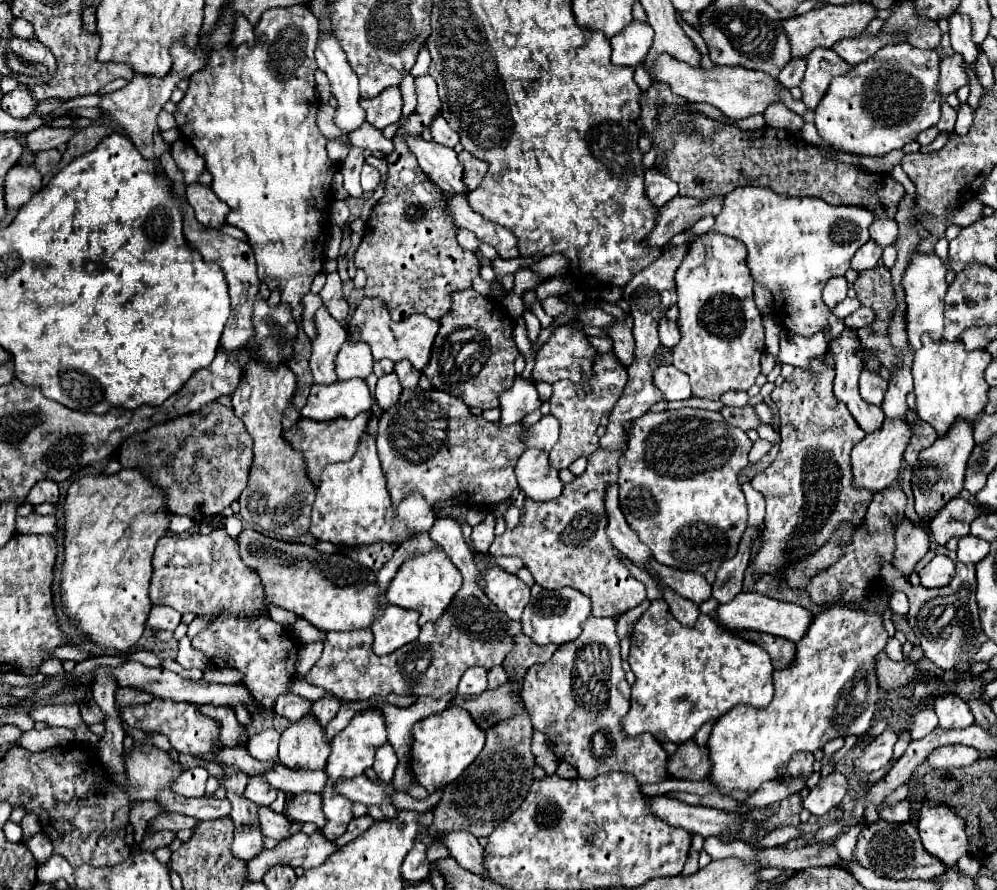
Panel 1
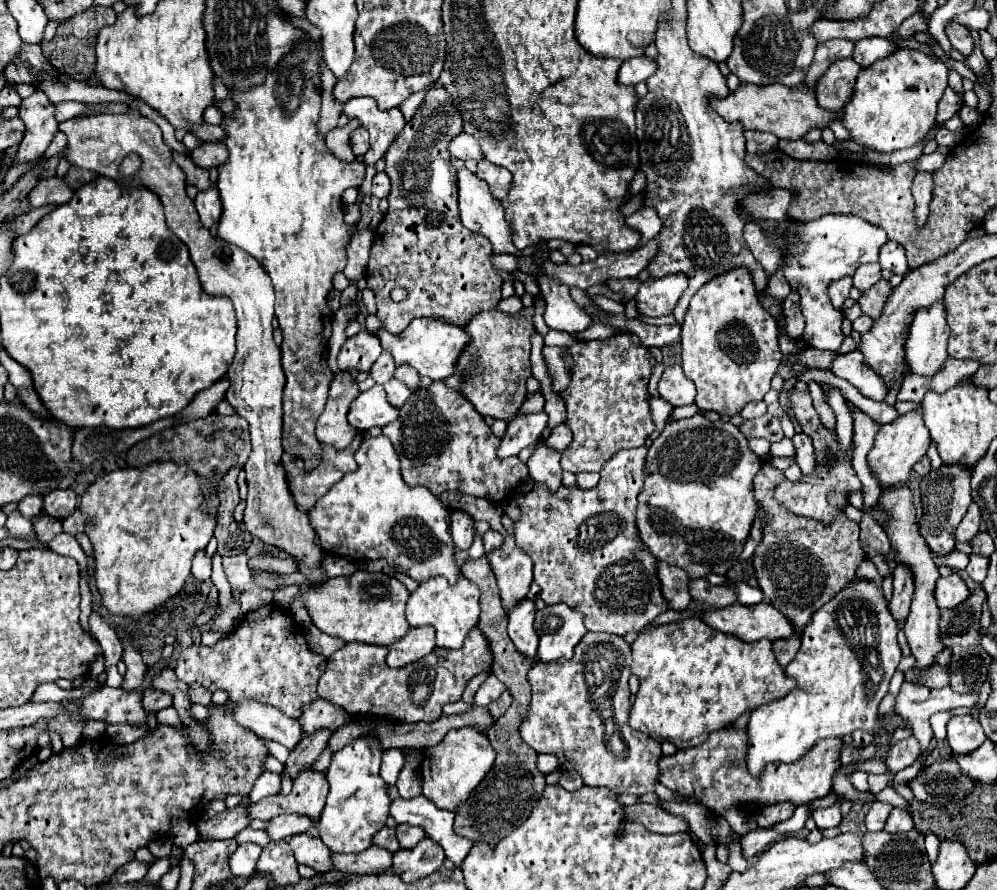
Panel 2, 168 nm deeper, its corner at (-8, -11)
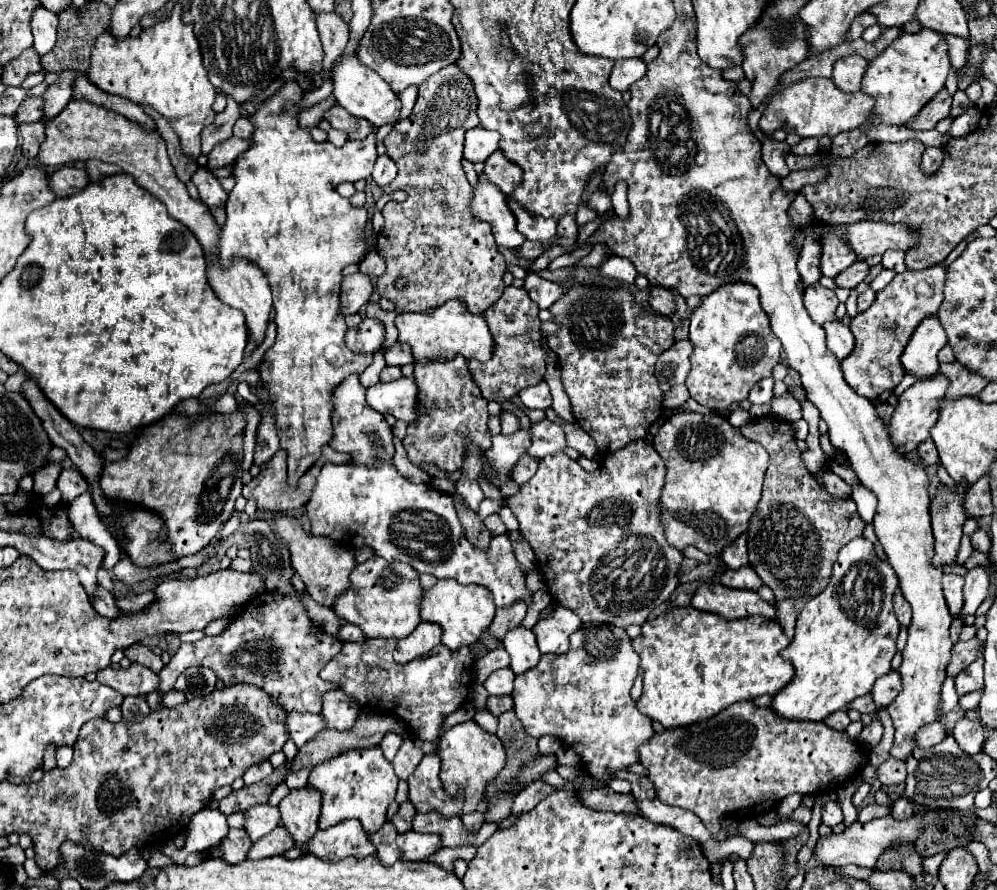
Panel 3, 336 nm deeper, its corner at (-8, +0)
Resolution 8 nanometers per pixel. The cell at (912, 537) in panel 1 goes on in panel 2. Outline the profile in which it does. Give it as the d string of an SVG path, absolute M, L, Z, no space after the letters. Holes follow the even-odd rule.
M898 565L896 571L894 571L894 595L890 599L890 613L900 623L904 623L906 617L908 617L912 593L914 593L912 573L904 565Z

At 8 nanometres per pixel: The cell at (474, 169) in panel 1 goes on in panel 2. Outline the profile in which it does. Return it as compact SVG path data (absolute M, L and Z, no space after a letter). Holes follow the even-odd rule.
M482 159L478 163L478 173L476 175L478 175L478 179L488 183L494 197L506 199L506 195L510 191L510 183L512 183L512 175L510 175L508 169L502 169L502 167L490 163L488 159Z

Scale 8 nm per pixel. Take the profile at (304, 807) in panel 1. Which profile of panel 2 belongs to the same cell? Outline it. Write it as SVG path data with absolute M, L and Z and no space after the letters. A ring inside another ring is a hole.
M284 813L284 815L278 815L276 819L268 821L266 833L268 833L270 841L280 841L284 837L304 833L304 831L308 831L308 827L312 827L312 823L306 817Z

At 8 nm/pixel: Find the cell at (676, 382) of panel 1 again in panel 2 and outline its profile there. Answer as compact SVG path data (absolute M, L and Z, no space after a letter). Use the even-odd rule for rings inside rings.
M672 365L668 367L658 383L658 393L664 401L672 403L674 407L680 405L690 405L694 403L696 397L696 387L694 383L684 375L680 365Z

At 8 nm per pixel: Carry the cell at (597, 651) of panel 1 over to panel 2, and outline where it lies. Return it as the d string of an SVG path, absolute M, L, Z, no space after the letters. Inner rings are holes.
M586 633L584 639L576 645L572 659L556 659L552 663L536 661L534 667L528 671L532 699L528 713L520 725L522 741L530 745L536 753L556 755L560 765L578 771L584 779L584 785L588 787L608 787L616 795L644 795L654 791L654 785L658 783L658 759L662 757L662 751L656 739L648 739L648 735L640 735L628 725L630 663L630 645L622 637L610 633ZM614 733L618 733L626 745L622 755L614 755L608 749L608 741Z

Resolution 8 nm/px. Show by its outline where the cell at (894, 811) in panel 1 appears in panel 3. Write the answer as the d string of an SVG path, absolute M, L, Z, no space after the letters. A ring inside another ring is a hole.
M898 798L894 804L892 804L892 818L896 820L908 820L912 818L914 810L912 810L912 804L906 800L906 798Z

